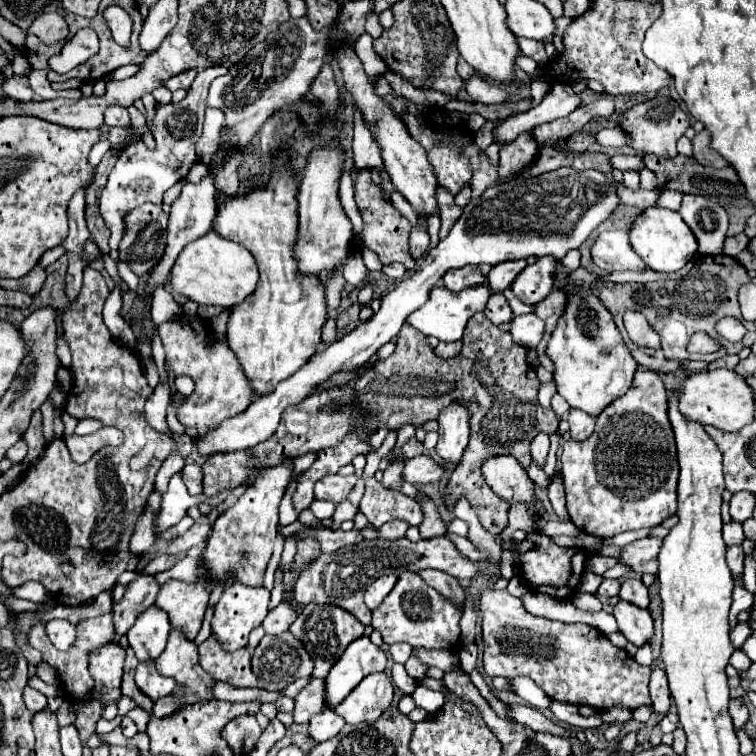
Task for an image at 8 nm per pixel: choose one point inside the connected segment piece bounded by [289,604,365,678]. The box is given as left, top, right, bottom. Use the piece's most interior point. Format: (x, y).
(325, 631)

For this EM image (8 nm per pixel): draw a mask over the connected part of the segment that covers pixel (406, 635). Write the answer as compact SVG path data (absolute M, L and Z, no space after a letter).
M403 570L399 572L399 580L393 592L389 592L387 600L383 600L381 606L373 610L371 626L381 632L387 644L409 642L411 646L453 650L459 646L459 618L461 612L455 608L455 604L443 600L443 596L425 584L417 572Z

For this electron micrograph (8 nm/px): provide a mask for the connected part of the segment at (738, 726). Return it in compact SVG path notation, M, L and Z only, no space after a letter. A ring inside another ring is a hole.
M733 698L729 702L729 714L733 718L735 730L743 730L745 722L749 720L749 710L747 710L747 706L745 706L745 702L741 698Z

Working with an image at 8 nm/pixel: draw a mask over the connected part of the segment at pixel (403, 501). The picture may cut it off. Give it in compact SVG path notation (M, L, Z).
M374 477L367 481L367 488L360 501L359 510L369 518L369 522L375 528L395 518L403 518L411 526L419 526L419 520L423 520L421 508L413 498L405 496L399 490L385 488Z

